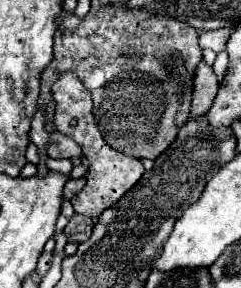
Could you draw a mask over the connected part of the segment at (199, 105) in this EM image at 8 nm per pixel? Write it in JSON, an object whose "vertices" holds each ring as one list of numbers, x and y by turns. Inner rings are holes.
{"vertices":[[201,60,197,64,197,72,195,72,195,88,193,88,193,106,191,106,191,114,193,116,203,116,207,114,207,110,213,104,213,98,217,96,219,90,219,82,213,74,213,68,205,64,205,60]]}

